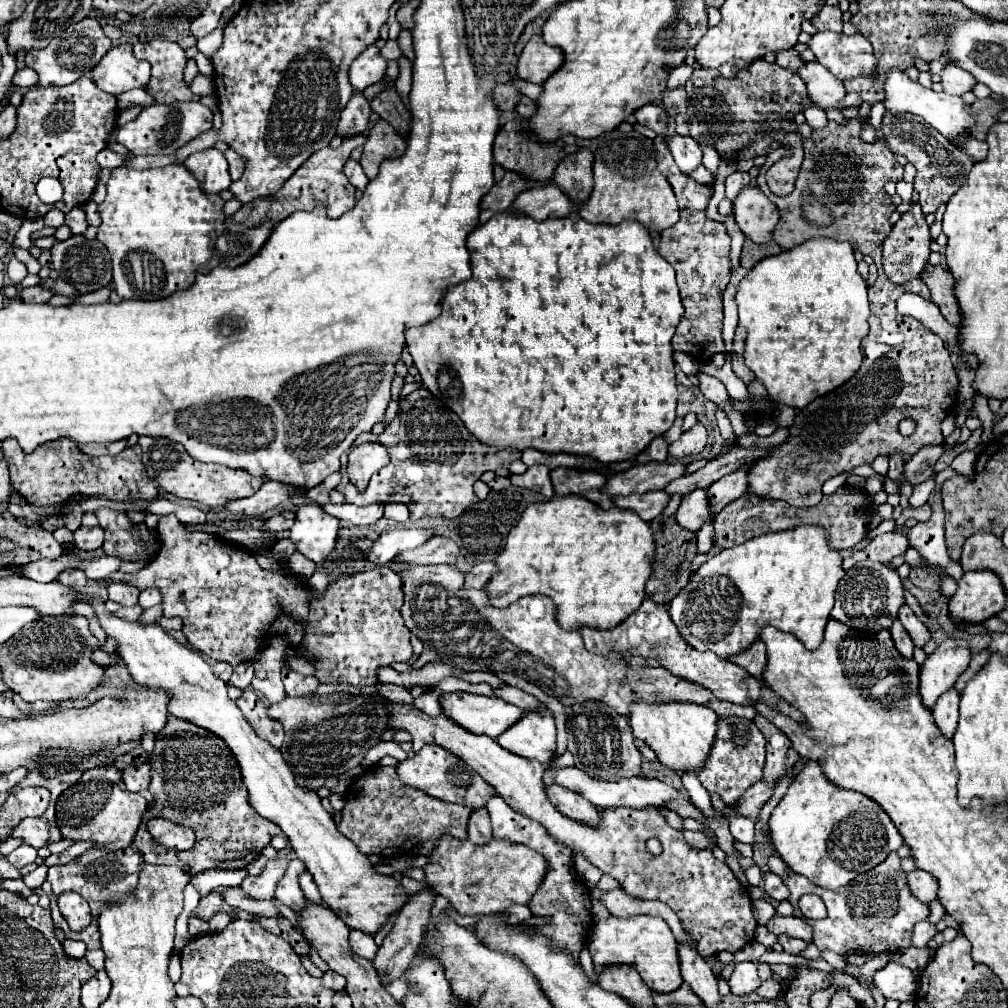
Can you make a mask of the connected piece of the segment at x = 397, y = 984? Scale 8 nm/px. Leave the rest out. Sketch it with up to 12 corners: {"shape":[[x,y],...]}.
{"shape":[[393,980],[385,990],[401,1004],[407,996],[407,984]]}

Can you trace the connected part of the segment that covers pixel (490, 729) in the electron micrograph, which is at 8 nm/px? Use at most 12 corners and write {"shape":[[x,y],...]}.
{"shape":[[441,694],[443,714],[473,734],[497,738],[523,716],[501,698]]}

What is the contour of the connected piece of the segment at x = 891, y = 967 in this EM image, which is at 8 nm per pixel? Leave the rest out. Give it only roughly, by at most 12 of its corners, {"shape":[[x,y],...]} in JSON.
{"shape":[[907,966],[875,972],[885,998],[915,1000],[919,982]]}

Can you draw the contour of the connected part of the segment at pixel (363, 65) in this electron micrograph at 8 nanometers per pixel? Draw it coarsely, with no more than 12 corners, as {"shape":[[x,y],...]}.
{"shape":[[369,46],[349,68],[355,90],[379,82],[387,60]]}

